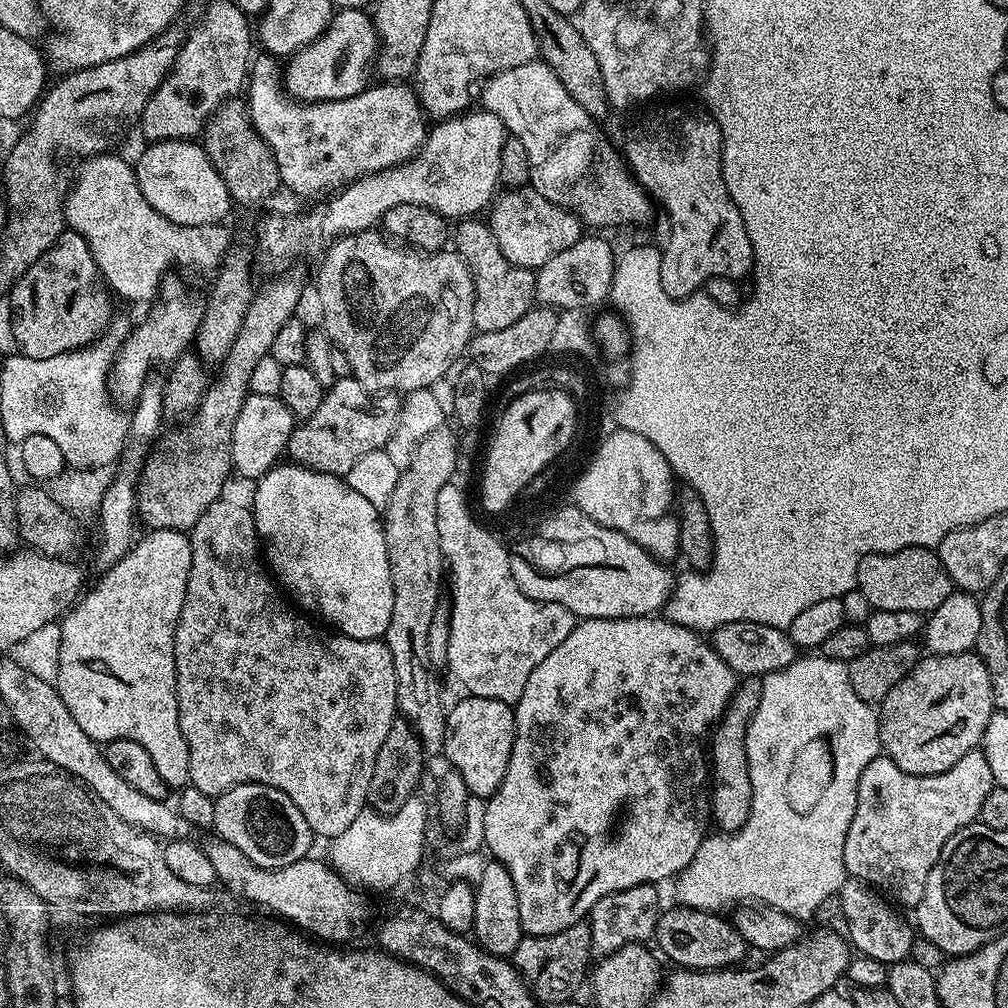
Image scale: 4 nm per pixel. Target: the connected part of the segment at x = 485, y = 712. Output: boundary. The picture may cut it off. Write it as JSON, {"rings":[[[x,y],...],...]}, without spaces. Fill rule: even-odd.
{"rings":[[[465,695],[456,705],[451,705],[446,719],[448,729],[444,735],[442,756],[449,760],[451,771],[462,774],[469,797],[487,798],[494,795],[502,778],[506,778],[506,766],[514,746],[516,713],[513,705],[498,702],[494,698]]]}

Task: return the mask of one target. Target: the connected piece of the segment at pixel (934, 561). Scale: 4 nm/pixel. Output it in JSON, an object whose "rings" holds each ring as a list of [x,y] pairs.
{"rings":[[[908,547],[894,552],[871,552],[858,562],[856,588],[864,594],[871,609],[933,612],[954,591],[952,579],[942,566],[939,553],[926,547]]]}

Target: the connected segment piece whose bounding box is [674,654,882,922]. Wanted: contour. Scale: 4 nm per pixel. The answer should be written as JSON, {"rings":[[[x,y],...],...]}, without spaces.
{"rings":[[[804,654],[790,662],[784,669],[774,670],[773,673],[765,675],[760,680],[758,710],[754,710],[754,718],[748,721],[748,729],[746,730],[746,758],[750,762],[750,790],[752,791],[750,818],[737,832],[717,831],[715,834],[705,836],[702,846],[698,846],[698,854],[694,854],[690,866],[686,866],[684,871],[675,877],[675,903],[686,908],[712,912],[712,900],[716,900],[716,884],[712,884],[712,880],[716,880],[716,876],[712,876],[712,872],[716,872],[716,860],[720,860],[720,872],[724,872],[724,876],[720,876],[720,884],[724,884],[724,880],[728,880],[728,884],[732,884],[732,868],[736,868],[736,884],[740,884],[740,892],[748,892],[748,884],[744,884],[744,880],[740,880],[740,860],[804,860],[804,864],[808,864],[808,880],[804,880],[804,888],[800,888],[800,896],[788,896],[788,888],[784,888],[784,892],[780,892],[780,900],[776,900],[776,908],[778,911],[792,915],[794,919],[801,922],[811,921],[816,915],[818,906],[822,906],[822,902],[826,902],[826,898],[837,895],[840,887],[844,885],[846,879],[844,847],[846,846],[846,834],[850,830],[850,822],[854,818],[854,810],[856,809],[858,778],[862,778],[862,770],[866,770],[866,766],[870,766],[873,758],[881,755],[881,752],[880,722],[877,713],[871,703],[863,701],[854,692],[854,687],[848,681],[847,663],[828,660],[821,654]]]}

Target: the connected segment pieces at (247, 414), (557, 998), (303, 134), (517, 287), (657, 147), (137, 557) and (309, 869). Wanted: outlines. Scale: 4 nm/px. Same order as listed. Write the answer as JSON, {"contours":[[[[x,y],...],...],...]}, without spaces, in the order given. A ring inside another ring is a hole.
{"contours":[[[[249,394],[242,402],[242,410],[238,410],[238,422],[234,422],[232,466],[235,475],[245,476],[249,482],[255,482],[275,468],[285,455],[297,423],[296,415],[279,396]]],[[[581,922],[553,936],[525,934],[513,950],[510,959],[537,1001],[541,1005],[550,1006],[554,1002],[566,1002],[577,995],[575,992],[579,990],[580,983],[583,980],[585,983],[589,975],[588,959],[593,959],[593,956],[590,926],[587,922]]],[[[260,54],[251,61],[250,71],[246,81],[246,93],[248,92],[248,96],[246,95],[246,103],[248,105],[248,113],[252,119],[254,130],[258,130],[258,134],[264,139],[266,146],[270,146],[270,150],[274,154],[274,162],[278,162],[280,182],[285,189],[289,188],[289,190],[296,196],[320,196],[323,192],[328,192],[326,194],[332,194],[337,190],[354,183],[356,180],[362,179],[364,176],[370,176],[375,172],[381,172],[387,168],[393,168],[399,164],[405,164],[410,157],[416,155],[416,151],[422,147],[425,138],[428,137],[430,131],[430,120],[425,113],[424,108],[420,104],[420,99],[416,97],[415,87],[408,82],[378,82],[375,84],[365,88],[364,91],[359,92],[357,96],[338,98],[337,100],[319,100],[318,102],[309,104],[307,100],[295,100],[295,98],[293,98],[293,96],[284,89],[282,68],[278,63],[277,57]]],[[[464,218],[459,221],[460,224],[454,228],[454,245],[455,251],[461,260],[470,270],[476,297],[474,298],[474,322],[476,323],[475,331],[477,333],[493,332],[494,330],[506,330],[506,326],[514,326],[522,314],[526,314],[534,306],[536,300],[536,273],[530,268],[519,268],[514,266],[502,254],[502,249],[498,247],[498,238],[494,238],[491,227],[484,224],[480,218]]],[[[664,112],[661,116],[652,116],[649,120],[644,120],[641,124],[636,124],[628,132],[628,137],[624,140],[624,148],[622,147],[622,156],[626,161],[631,173],[635,176],[639,184],[642,185],[644,191],[657,205],[664,207],[666,215],[672,219],[672,241],[668,245],[663,245],[662,259],[662,286],[666,290],[666,294],[677,298],[697,295],[698,290],[703,289],[704,282],[710,278],[730,278],[734,281],[741,279],[743,272],[753,271],[754,268],[754,236],[751,232],[744,230],[742,218],[736,214],[734,202],[728,199],[728,191],[722,183],[720,174],[720,127],[718,122],[711,118],[705,120],[696,120],[696,116],[692,112]]],[[[158,528],[141,535],[136,545],[121,558],[110,570],[106,570],[100,577],[100,581],[89,587],[72,605],[70,611],[59,621],[61,630],[61,646],[57,660],[57,676],[54,681],[58,694],[61,695],[70,714],[76,722],[89,735],[89,738],[97,742],[109,740],[129,740],[146,746],[146,754],[154,761],[154,767],[158,774],[162,774],[162,782],[168,784],[169,789],[179,790],[190,781],[190,750],[186,746],[186,738],[182,738],[180,719],[178,718],[178,702],[176,701],[176,659],[174,658],[174,634],[178,626],[178,618],[182,614],[182,602],[186,598],[186,582],[190,574],[190,558],[192,557],[192,541],[185,533],[175,532],[172,528]]],[[[217,836],[211,839],[203,845],[204,853],[207,854],[207,858],[214,867],[219,885],[223,885],[232,895],[274,911],[271,913],[328,944],[346,944],[346,941],[365,930],[370,918],[370,910],[361,895],[363,893],[355,890],[327,861],[322,862],[314,859],[314,856],[307,856],[288,866],[276,869],[262,868],[252,863],[250,858],[247,858],[246,854],[243,854],[242,850],[236,846],[230,845]]]]}

